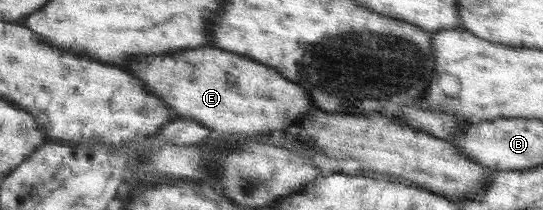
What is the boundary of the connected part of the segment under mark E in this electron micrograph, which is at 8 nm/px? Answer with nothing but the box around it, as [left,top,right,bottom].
[121,47,319,138]

